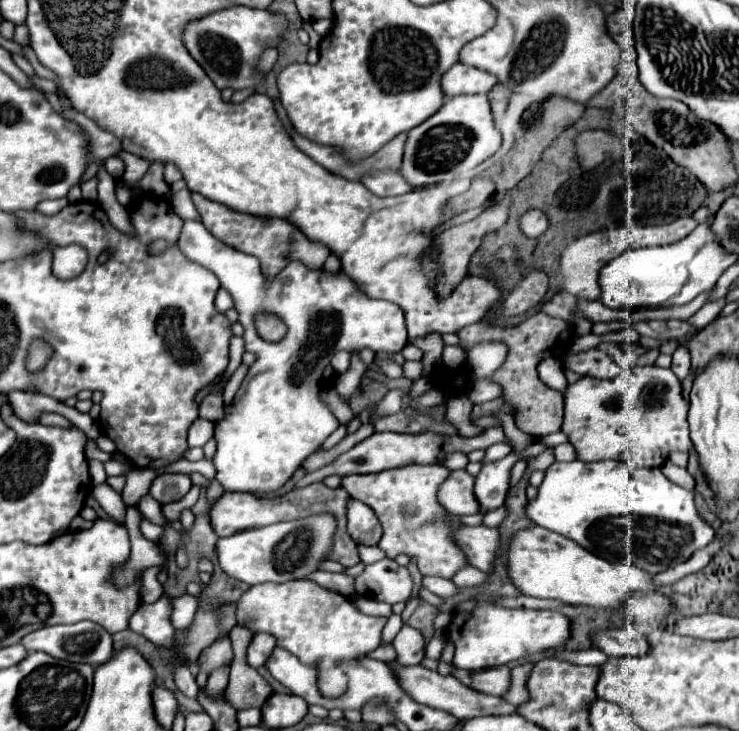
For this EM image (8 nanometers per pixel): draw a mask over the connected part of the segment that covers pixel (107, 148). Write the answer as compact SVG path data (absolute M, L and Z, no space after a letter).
M64 110L64 118L74 120L76 124L80 124L88 136L90 136L90 154L94 160L106 160L110 156L114 156L122 146L120 140L114 138L110 132L100 130L90 118L86 118L84 114L76 112L76 110Z

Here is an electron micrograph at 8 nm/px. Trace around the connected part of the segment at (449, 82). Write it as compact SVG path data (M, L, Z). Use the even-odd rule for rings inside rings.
M454 64L442 76L442 92L446 98L460 94L488 94L494 84L496 78L492 74L464 64Z

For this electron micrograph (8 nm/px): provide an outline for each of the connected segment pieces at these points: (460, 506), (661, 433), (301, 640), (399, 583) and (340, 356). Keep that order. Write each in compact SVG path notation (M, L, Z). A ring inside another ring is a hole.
M454 470L438 492L440 504L450 514L458 514L458 516L482 512L478 498L474 494L474 482L476 478L470 476L466 470Z
M634 366L632 370L620 372L614 380L580 378L578 382L568 384L564 392L562 432L584 462L622 460L646 468L662 466L670 452L680 450L688 454L694 448L686 420L690 402L682 392L682 382L676 374L670 368L660 366Z
M290 580L284 584L256 584L250 586L236 602L236 620L240 626L250 628L254 634L266 632L276 638L278 648L294 654L302 664L318 668L318 690L324 698L340 698L348 690L348 676L340 670L340 662L358 660L382 644L382 628L388 618L362 614L346 596L326 590L312 580Z
M386 558L366 566L366 570L356 578L356 592L364 598L388 604L406 602L412 594L412 576L406 566Z
M336 352L332 356L332 368L334 368L336 376L348 372L348 368L350 368L350 354L348 352Z

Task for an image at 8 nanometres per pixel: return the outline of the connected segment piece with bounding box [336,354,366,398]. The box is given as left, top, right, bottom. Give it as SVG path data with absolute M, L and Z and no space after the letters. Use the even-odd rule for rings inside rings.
M352 354L352 368L350 368L350 372L348 372L346 376L340 376L340 378L336 380L336 390L338 390L344 398L350 398L350 394L358 388L360 378L362 378L364 372L366 372L366 366L360 362L358 354Z

